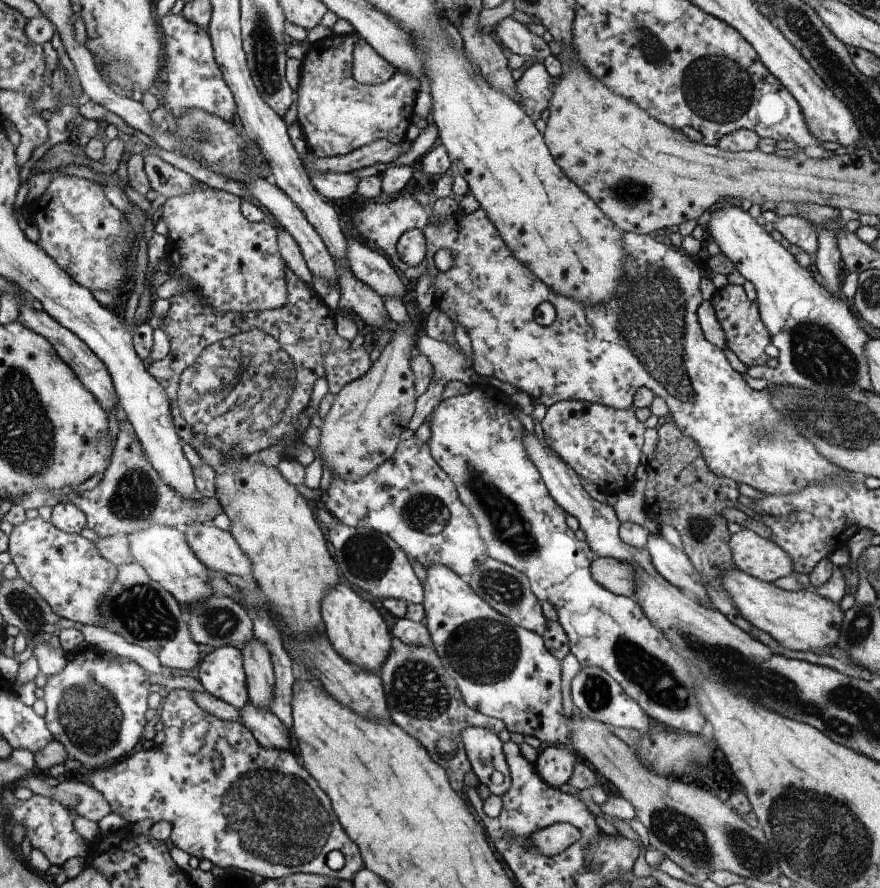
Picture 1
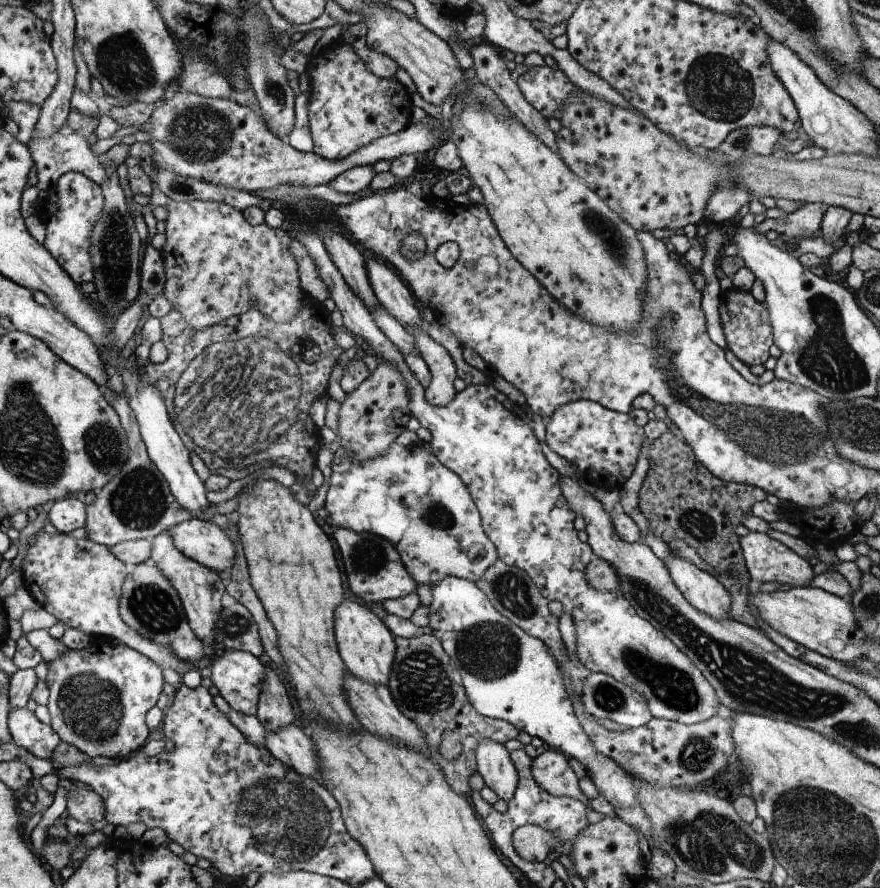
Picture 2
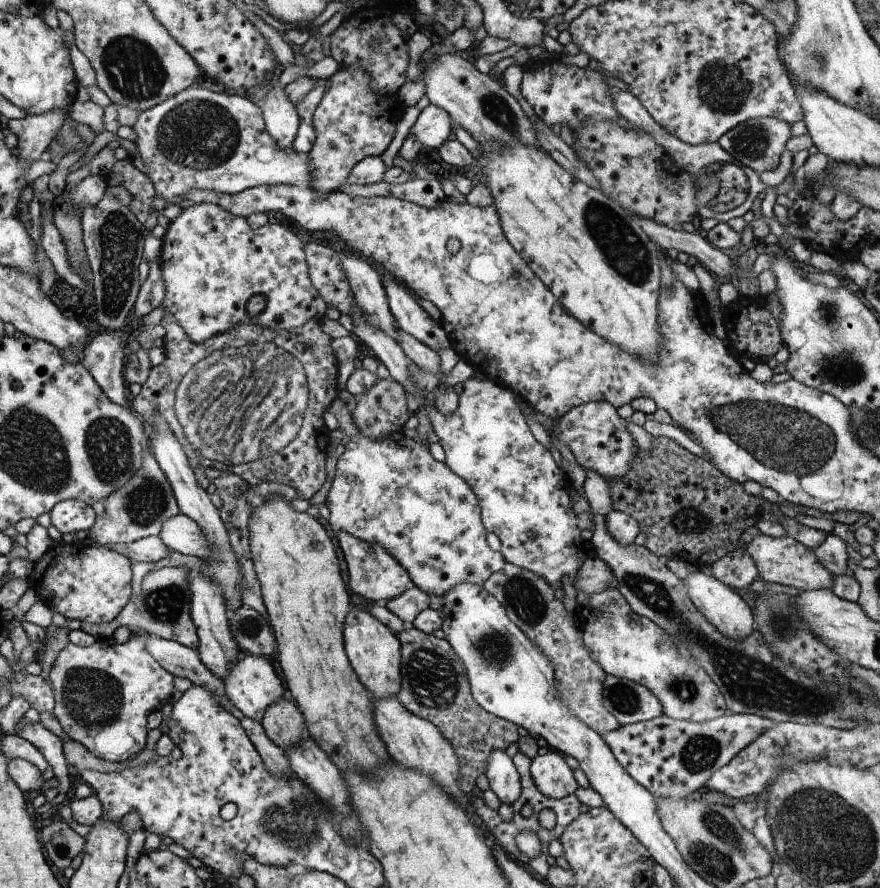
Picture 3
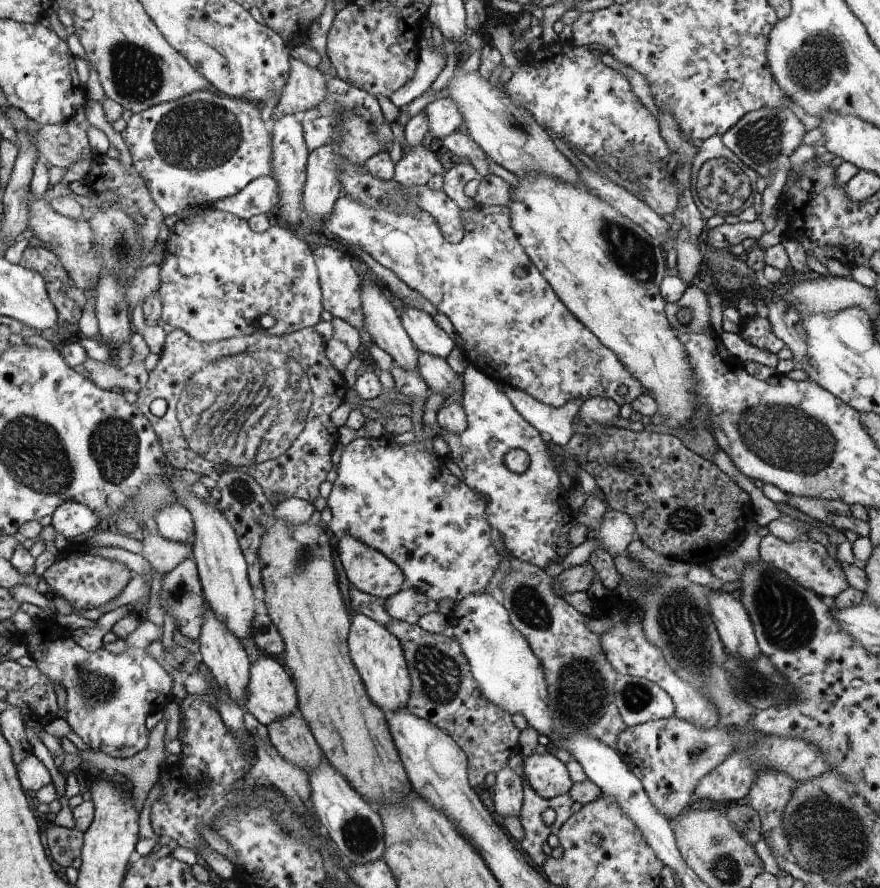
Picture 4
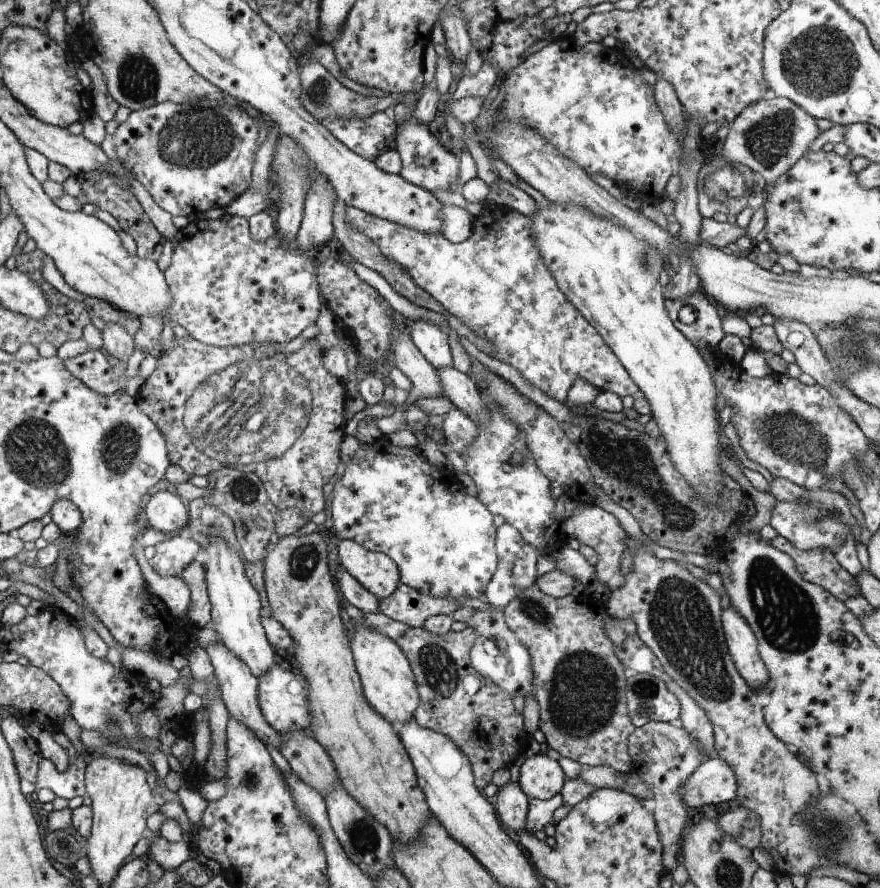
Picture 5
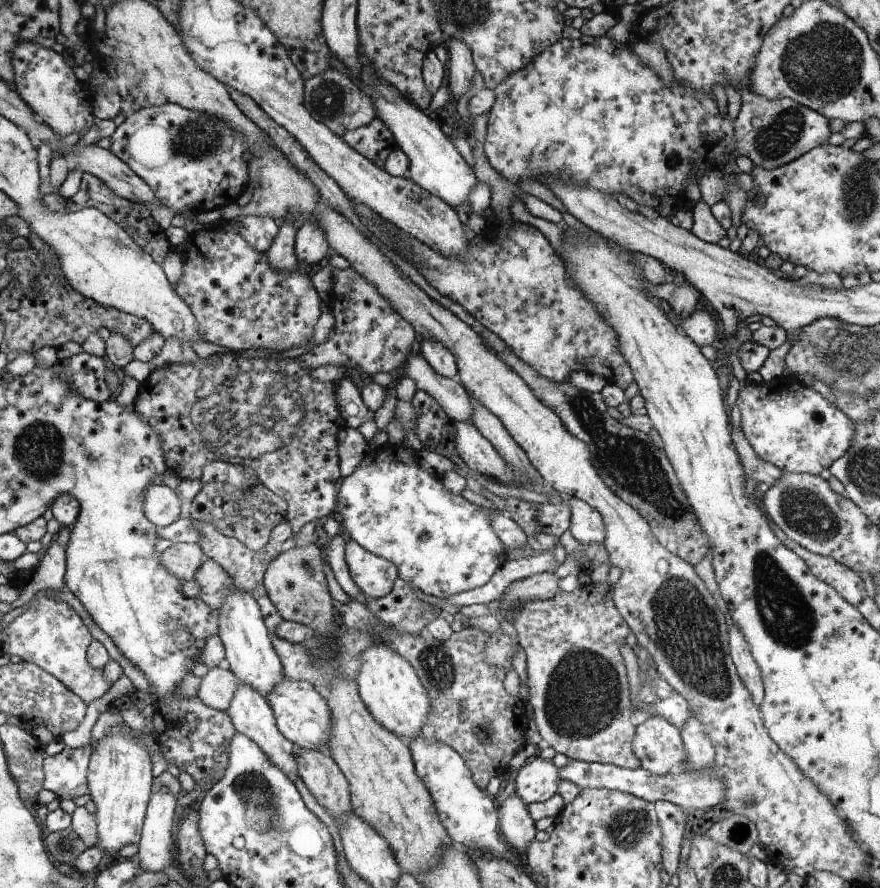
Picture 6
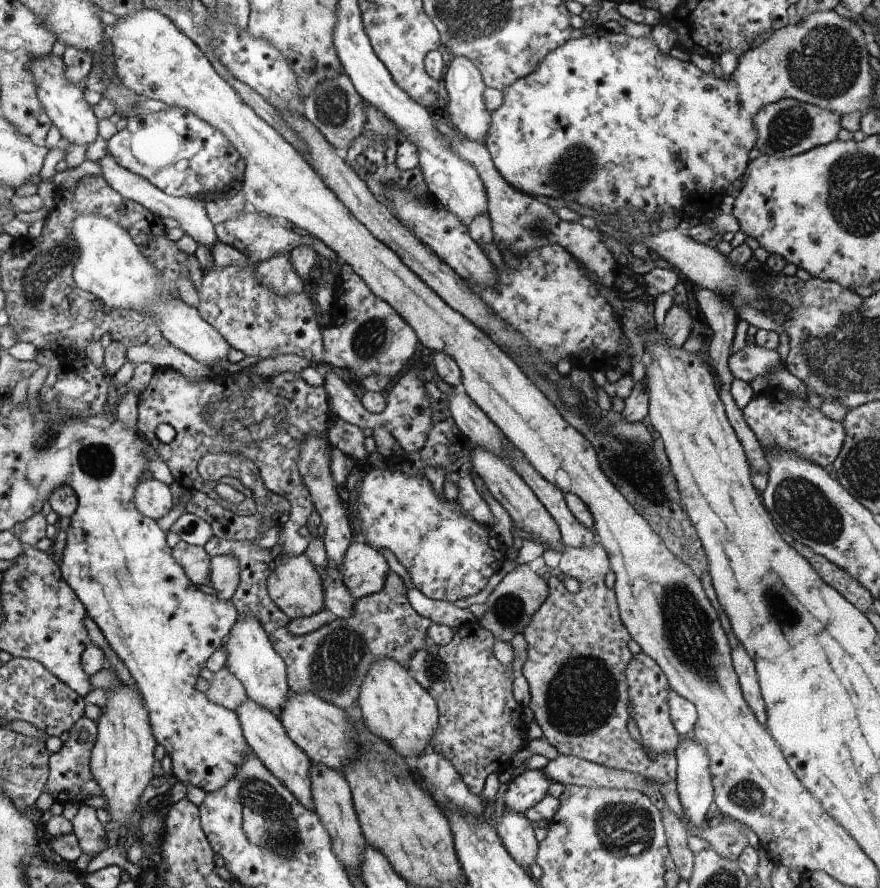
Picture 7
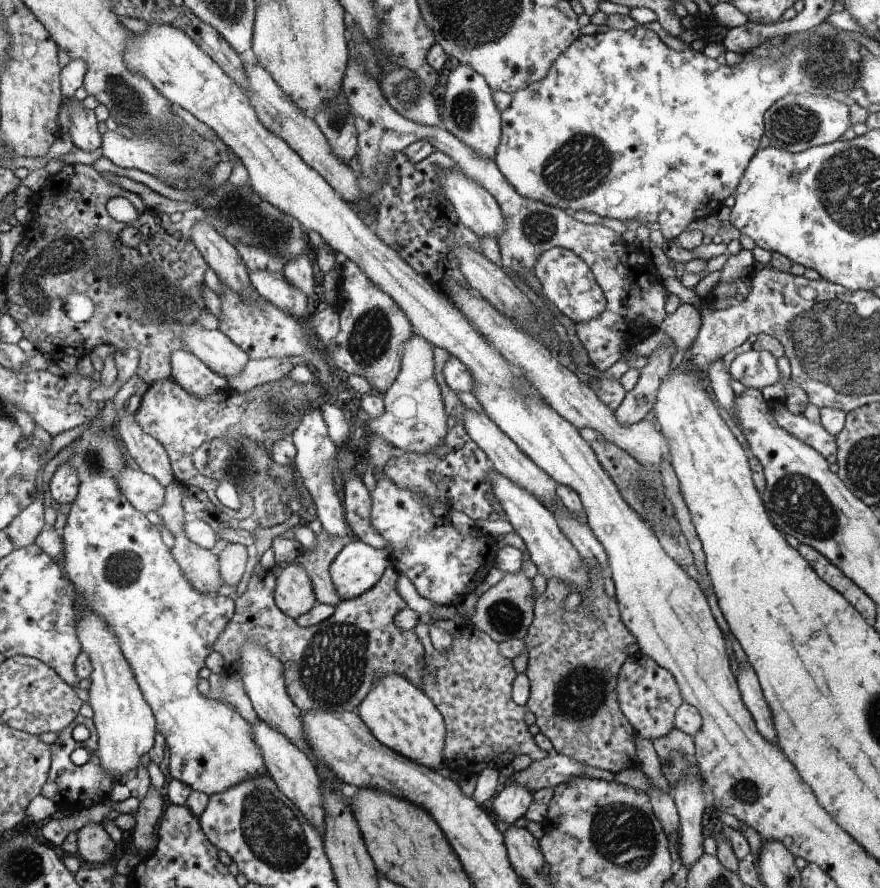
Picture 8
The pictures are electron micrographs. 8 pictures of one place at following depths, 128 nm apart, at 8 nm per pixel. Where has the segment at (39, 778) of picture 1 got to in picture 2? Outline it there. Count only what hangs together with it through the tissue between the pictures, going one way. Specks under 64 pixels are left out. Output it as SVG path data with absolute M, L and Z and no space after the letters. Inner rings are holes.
M77 784L76 791L68 792L66 802L66 816L76 818L80 822L93 824L104 818L104 799L87 786ZM77 797L81 798L80 802Z

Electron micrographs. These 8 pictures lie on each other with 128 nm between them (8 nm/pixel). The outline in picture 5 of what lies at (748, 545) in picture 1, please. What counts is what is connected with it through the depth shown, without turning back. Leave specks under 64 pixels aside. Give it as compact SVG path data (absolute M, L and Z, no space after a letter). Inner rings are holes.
M779 535L770 544L792 558L804 581L824 588L837 600L844 602L860 594L857 577L844 570L830 550L801 550Z

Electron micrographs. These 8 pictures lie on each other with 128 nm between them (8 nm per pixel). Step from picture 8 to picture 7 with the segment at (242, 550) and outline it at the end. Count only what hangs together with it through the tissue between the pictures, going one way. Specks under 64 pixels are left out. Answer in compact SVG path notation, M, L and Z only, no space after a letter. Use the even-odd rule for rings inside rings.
M232 554L211 557L210 584L220 600L230 601L239 588L240 564Z

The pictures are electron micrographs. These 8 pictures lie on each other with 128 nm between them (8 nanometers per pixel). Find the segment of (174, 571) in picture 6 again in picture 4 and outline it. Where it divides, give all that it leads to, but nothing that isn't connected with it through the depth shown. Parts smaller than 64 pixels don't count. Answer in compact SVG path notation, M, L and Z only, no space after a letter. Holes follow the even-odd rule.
M148 532L140 537L142 539L141 555L154 566L154 571L158 574L166 575L171 572L187 559L188 552L193 551L193 546L189 542L173 542L155 532Z

